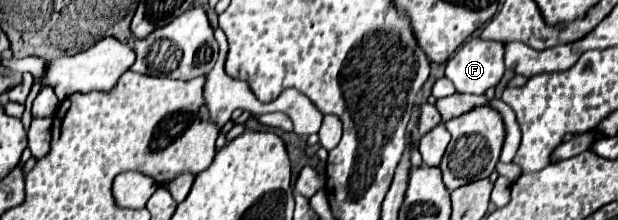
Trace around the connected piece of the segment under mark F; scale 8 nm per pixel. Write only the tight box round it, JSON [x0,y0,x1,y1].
[445,36,505,94]

